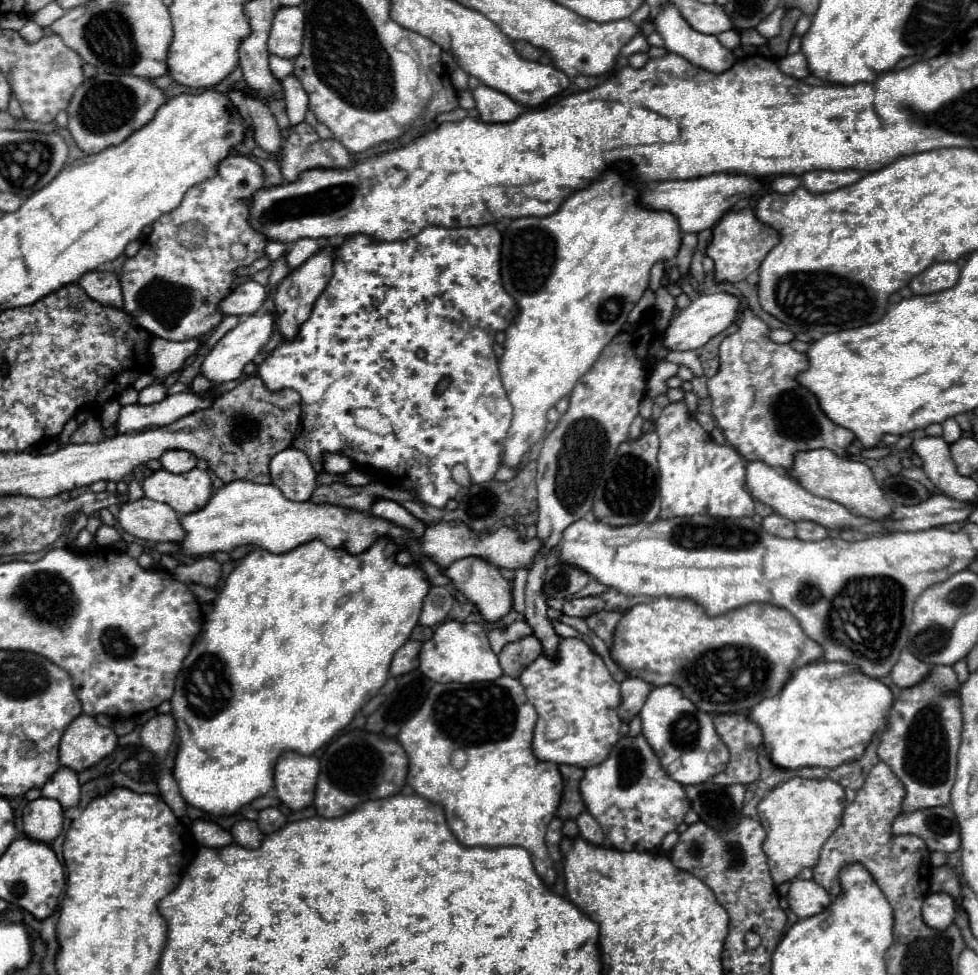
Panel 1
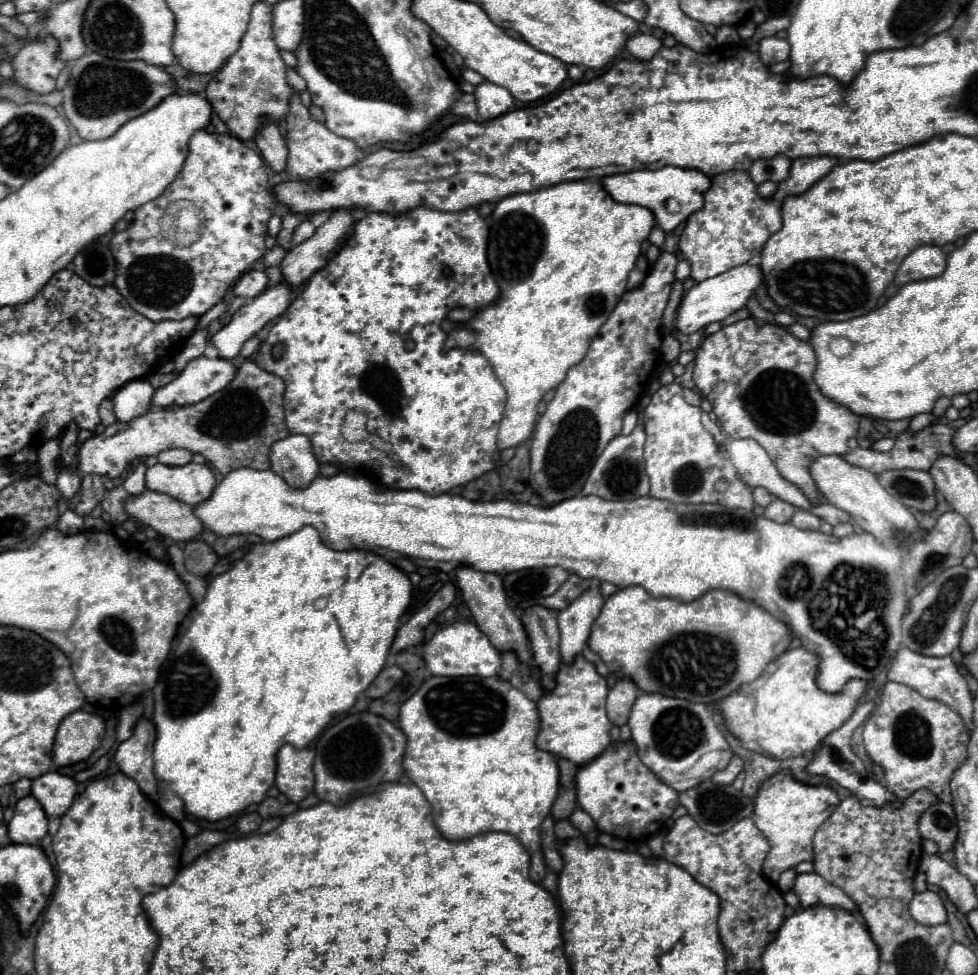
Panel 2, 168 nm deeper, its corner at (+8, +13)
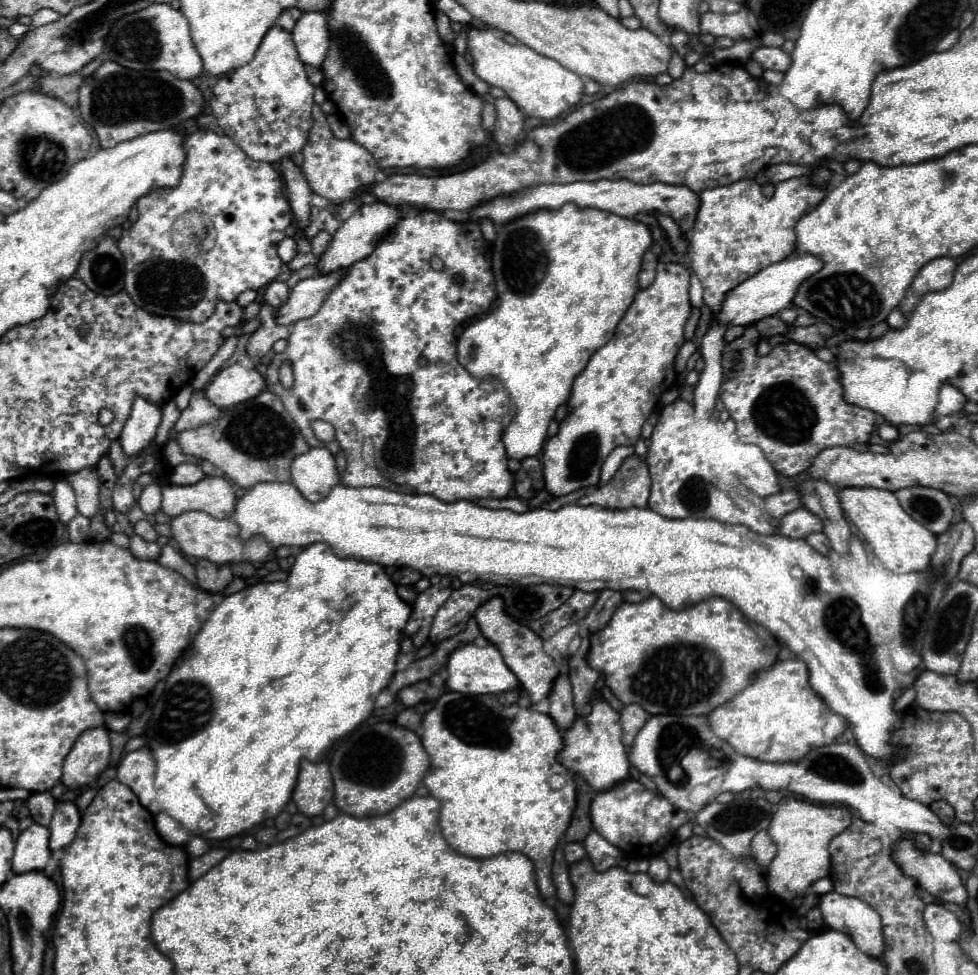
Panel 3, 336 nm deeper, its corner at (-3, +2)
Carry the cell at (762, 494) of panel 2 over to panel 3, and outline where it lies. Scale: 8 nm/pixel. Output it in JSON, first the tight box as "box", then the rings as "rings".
{"box":[766,489,800,519],"rings":[[[784,489],[784,491],[780,491],[776,495],[770,495],[766,499],[766,511],[774,519],[784,517],[786,513],[790,513],[798,507],[800,507],[800,499],[798,499],[798,493],[794,489]]]}

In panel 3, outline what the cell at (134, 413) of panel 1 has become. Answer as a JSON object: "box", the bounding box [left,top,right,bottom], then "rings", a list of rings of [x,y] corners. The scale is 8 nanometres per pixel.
{"box":[204,363,264,407],"rings":[[[238,363],[220,369],[204,385],[204,395],[216,407],[232,407],[242,401],[254,399],[264,389],[264,377],[256,369],[242,367]]]}

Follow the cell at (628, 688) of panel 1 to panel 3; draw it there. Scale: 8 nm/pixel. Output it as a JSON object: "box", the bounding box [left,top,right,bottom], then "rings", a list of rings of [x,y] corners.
{"box":[620,703,650,747],"rings":[[[636,703],[626,705],[620,715],[622,715],[622,717],[620,717],[622,731],[626,733],[626,735],[622,735],[622,743],[624,743],[626,747],[630,747],[632,741],[634,741],[634,737],[636,737],[636,733],[642,729],[642,725],[646,723],[646,719],[648,719],[650,715],[648,715],[640,705],[636,705]]]}

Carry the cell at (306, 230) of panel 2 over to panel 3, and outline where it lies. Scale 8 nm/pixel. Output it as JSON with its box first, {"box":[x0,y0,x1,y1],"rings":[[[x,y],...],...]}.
{"box":[310,231,330,257],"rings":[[[320,231],[320,233],[310,241],[310,245],[312,245],[312,253],[314,253],[316,257],[320,257],[320,255],[326,251],[328,243],[330,243],[330,233]]]}

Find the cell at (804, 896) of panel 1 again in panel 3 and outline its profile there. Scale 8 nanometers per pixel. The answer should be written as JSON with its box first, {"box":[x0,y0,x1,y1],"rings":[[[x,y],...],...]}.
{"box":[818,891,884,957],"rings":[[[830,891],[820,895],[818,909],[822,911],[822,919],[826,925],[852,935],[852,941],[866,955],[882,957],[884,939],[880,915],[868,903]]]}

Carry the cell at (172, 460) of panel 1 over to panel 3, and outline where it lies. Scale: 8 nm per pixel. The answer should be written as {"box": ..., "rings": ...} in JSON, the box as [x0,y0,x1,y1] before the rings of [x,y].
{"box":[170,463,204,485],"rings":[[[180,463],[172,469],[172,475],[170,475],[170,483],[176,483],[176,485],[192,485],[192,483],[198,483],[200,479],[204,479],[204,471],[200,469],[200,465],[194,465],[194,463]]]}

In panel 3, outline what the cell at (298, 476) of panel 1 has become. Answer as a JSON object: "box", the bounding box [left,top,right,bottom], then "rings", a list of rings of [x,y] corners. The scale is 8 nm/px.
{"box":[292,447,338,501],"rings":[[[314,447],[298,455],[292,465],[292,483],[308,501],[324,499],[334,485],[338,485],[338,471],[334,457],[324,447]]]}

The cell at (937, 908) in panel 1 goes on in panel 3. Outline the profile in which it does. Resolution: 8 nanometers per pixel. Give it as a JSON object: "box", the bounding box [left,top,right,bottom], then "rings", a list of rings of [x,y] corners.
{"box":[924,903,962,941],"rings":[[[936,903],[926,905],[924,923],[926,923],[926,929],[930,931],[930,935],[938,941],[956,941],[962,931],[962,925],[956,919],[956,915]]]}

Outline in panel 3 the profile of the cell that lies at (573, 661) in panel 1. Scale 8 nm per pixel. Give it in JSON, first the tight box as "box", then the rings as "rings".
{"box":[558,691,630,791],"rings":[[[594,691],[590,701],[592,701],[592,713],[588,713],[588,717],[576,715],[576,725],[572,725],[572,729],[564,731],[564,747],[558,753],[558,761],[566,769],[582,775],[596,791],[606,791],[606,789],[614,787],[616,783],[630,777],[630,761],[628,761],[626,749],[620,741],[620,737],[622,737],[620,713],[614,711],[608,705],[608,701],[604,701],[598,695],[598,691]]]}

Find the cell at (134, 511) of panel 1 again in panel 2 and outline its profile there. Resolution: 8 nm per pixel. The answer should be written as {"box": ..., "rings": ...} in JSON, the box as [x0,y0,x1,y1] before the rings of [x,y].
{"box":[125,490,203,542],"rings":[[[145,490],[141,496],[131,496],[125,502],[125,510],[133,520],[151,526],[157,534],[175,542],[189,542],[203,532],[193,506],[167,494]]]}

